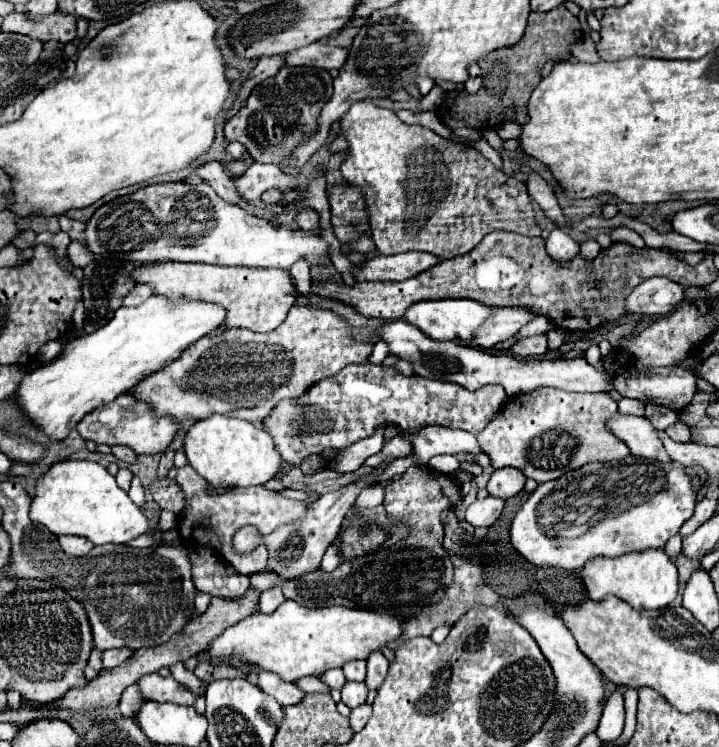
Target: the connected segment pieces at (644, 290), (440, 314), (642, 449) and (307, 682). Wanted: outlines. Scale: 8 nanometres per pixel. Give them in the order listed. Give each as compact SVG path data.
M651 277L627 297L627 311L637 315L669 315L681 301L685 301L685 289L679 283L667 277Z
M443 299L443 301L431 301L431 303L415 303L411 305L403 319L411 325L415 325L419 331L427 333L427 337L435 341L461 341L461 343L471 343L475 327L487 319L491 313L491 307L483 307L481 303L475 303L471 299Z
M615 413L609 421L607 427L613 435L617 435L633 455L655 459L655 461L671 461L667 455L659 431L649 423L647 417L633 417L633 415L623 415Z
M319 677L301 679L301 681L299 681L299 687L303 687L305 693L329 693L329 691L331 691Z

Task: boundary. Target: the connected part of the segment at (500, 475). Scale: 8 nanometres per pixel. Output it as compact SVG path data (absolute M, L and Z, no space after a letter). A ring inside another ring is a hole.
M503 467L503 469L493 471L493 475L487 483L487 491L491 497L509 499L509 497L517 495L519 491L523 491L523 485L525 485L525 475L519 469Z

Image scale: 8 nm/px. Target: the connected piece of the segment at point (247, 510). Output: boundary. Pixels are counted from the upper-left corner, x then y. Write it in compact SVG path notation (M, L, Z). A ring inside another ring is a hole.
M189 465L179 469L175 481L183 489L185 501L187 501L185 511L179 515L181 517L181 521L179 521L181 537L191 543L205 543L205 545L213 547L215 551L219 551L219 555L229 565L235 567L235 571L245 573L245 575L267 569L267 547L259 545L251 553L241 555L233 549L233 535L245 525L257 527L259 535L269 535L275 527L289 523L291 519L297 519L299 515L303 515L303 511L307 511L307 507L303 503L299 503L295 499L285 499L265 487L247 487L247 489L233 489L227 493L209 493L207 481L203 477L199 477L199 473L195 469L191 469Z

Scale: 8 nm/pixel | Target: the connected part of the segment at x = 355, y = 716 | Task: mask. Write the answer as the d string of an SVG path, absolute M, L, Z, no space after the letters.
M363 705L363 707L353 709L351 715L349 715L349 721L351 721L353 731L361 731L367 725L369 717L371 717L371 705Z

